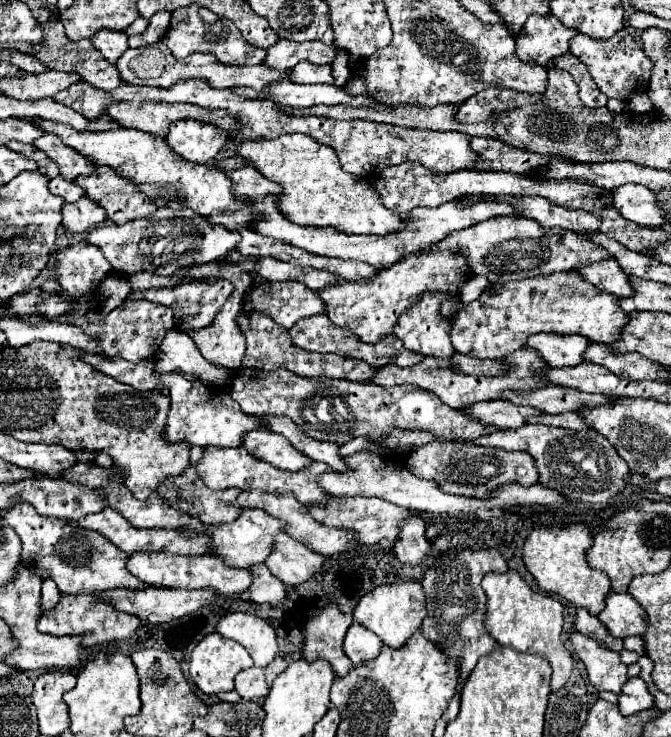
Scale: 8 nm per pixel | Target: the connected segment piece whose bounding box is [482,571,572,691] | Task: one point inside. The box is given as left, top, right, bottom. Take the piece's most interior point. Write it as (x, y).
(529, 622)

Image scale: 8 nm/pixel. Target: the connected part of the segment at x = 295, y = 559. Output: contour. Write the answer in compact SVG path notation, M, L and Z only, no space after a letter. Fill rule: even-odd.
M278 533L274 551L266 559L266 565L274 577L292 587L316 577L316 573L322 569L322 563L322 555L310 551L306 545L294 541L286 533Z

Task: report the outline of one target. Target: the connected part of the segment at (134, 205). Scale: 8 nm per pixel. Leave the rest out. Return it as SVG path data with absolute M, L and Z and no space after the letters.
M106 165L98 167L96 173L88 177L78 177L78 185L82 185L86 195L98 201L98 205L106 209L108 217L118 225L150 217L158 209L146 193L142 193L134 183L118 177L118 173Z

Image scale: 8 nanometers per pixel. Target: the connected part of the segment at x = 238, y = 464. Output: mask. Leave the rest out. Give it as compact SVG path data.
M206 447L204 457L198 463L198 473L204 479L204 483L210 489L226 489L226 487L240 487L240 489L260 489L268 493L294 493L298 501L304 505L318 505L324 507L332 497L326 495L326 491L318 485L318 477L326 471L332 471L326 463L312 463L310 467L290 473L290 471L280 471L272 467L270 463L264 463L252 455L246 453L246 449L240 447Z

